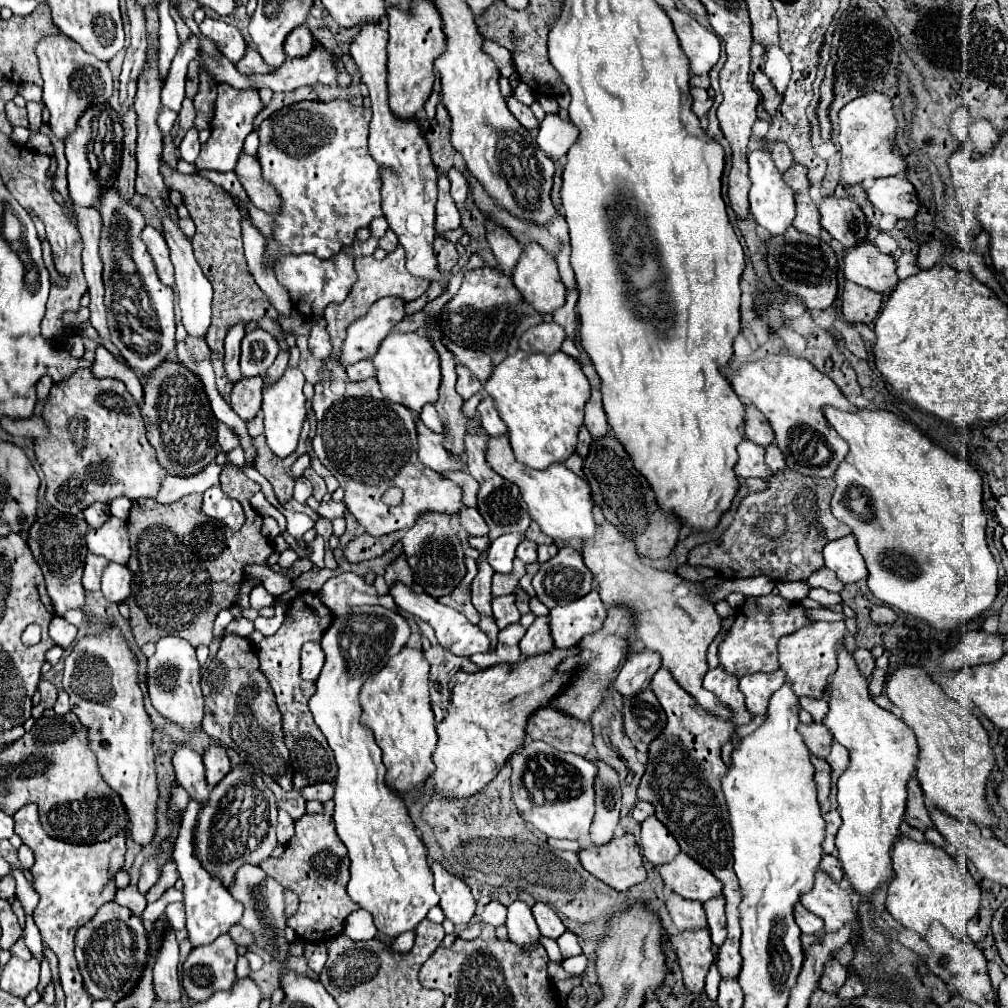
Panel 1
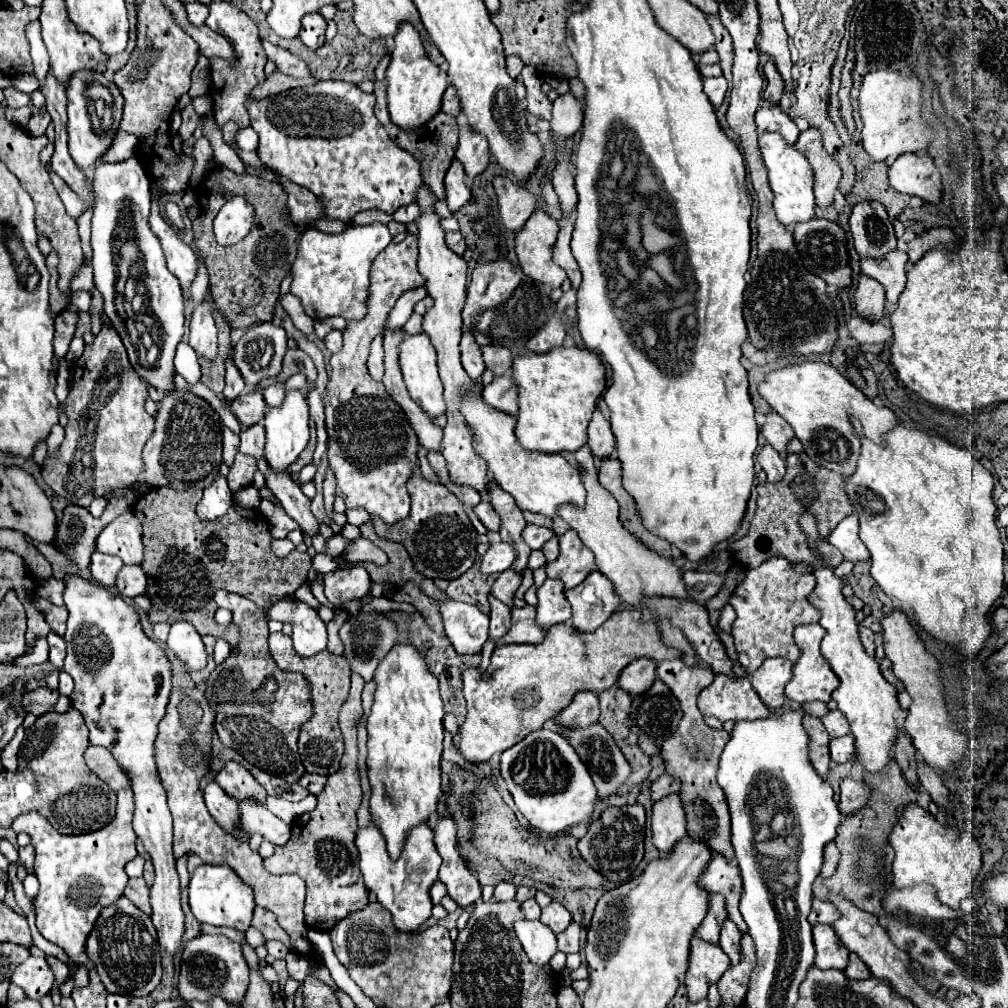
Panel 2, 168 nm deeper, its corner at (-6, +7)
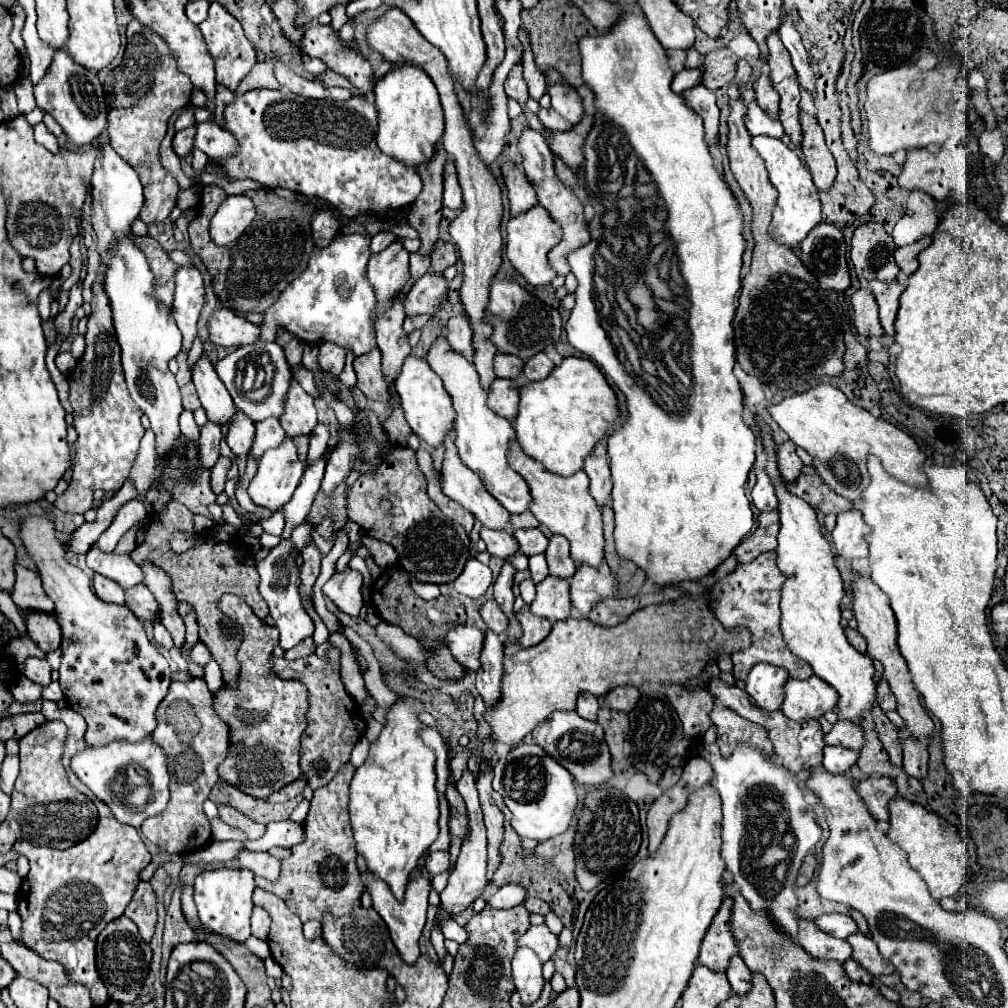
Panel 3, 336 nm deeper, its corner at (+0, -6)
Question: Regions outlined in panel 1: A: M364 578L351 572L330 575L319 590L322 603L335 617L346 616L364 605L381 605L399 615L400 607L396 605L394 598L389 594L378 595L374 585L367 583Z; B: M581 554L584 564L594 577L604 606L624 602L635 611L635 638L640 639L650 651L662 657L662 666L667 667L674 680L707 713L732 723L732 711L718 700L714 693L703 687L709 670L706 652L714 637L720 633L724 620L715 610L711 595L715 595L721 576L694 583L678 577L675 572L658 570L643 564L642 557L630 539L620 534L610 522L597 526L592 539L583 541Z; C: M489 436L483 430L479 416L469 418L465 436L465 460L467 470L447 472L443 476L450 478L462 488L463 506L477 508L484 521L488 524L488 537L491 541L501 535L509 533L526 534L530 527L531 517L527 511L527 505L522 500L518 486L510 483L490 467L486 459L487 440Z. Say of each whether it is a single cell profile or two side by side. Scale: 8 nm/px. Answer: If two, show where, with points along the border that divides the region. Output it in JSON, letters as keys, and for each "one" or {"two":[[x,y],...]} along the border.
{"A":"one","B":"one","C":{"two":[[467,470],[478,484],[476,495],[477,507]]}}

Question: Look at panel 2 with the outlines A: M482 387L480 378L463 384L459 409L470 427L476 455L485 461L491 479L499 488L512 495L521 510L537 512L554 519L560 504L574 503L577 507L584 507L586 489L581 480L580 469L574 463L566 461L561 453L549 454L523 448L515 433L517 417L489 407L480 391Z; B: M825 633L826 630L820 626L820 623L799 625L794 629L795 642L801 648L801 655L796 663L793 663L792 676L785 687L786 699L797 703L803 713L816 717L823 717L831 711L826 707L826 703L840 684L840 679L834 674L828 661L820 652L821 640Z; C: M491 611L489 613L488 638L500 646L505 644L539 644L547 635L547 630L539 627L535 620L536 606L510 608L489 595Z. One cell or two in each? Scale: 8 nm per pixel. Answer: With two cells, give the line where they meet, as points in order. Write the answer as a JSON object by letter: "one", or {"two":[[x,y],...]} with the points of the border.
{"A":"one","B":{"two":[[825,703],[813,700],[798,706]]},"C":{"two":[[511,608],[510,627],[502,638],[503,642]]}}

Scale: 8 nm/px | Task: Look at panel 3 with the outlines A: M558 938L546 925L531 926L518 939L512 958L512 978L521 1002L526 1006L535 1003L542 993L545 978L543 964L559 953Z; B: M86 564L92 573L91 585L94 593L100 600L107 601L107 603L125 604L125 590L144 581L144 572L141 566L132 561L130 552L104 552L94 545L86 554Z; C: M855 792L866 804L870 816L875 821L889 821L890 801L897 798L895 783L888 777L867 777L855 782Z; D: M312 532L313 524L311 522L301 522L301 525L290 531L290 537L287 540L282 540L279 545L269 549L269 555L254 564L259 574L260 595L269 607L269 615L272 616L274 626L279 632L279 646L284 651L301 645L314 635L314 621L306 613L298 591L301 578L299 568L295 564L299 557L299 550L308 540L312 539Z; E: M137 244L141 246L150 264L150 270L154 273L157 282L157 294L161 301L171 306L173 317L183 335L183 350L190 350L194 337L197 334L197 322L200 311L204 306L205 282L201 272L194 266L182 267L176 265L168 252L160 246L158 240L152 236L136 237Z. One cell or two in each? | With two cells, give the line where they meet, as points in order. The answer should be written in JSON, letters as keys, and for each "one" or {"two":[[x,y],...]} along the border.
{"A":{"two":[[517,946],[528,947],[543,963]]},"B":{"two":[[92,573],[98,572],[107,576],[125,589]]},"C":"one","D":"one","E":{"two":[[179,267],[173,272],[174,287],[171,305]]}}

